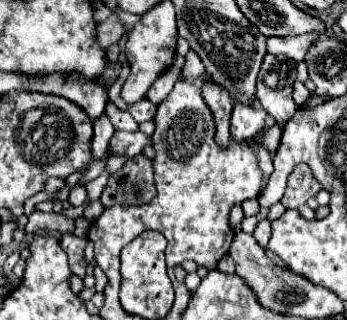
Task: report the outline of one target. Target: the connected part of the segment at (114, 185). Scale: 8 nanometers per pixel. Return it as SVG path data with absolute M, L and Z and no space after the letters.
M135 155L109 177L107 187L101 193L101 203L105 207L129 203L143 205L155 197L153 183L153 161L145 155Z

